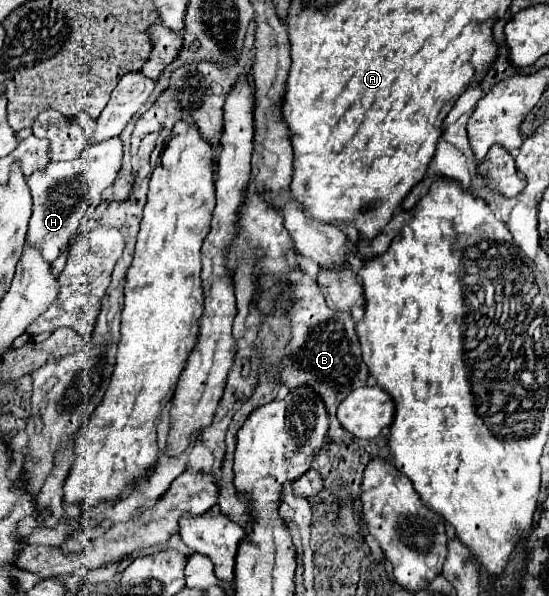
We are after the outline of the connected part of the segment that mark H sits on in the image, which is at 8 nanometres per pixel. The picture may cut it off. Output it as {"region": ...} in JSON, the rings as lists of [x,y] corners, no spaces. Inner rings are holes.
{"region":[[[116,135],[110,137],[108,141],[86,147],[84,153],[72,161],[50,163],[42,173],[34,173],[28,179],[34,199],[34,211],[28,225],[28,241],[40,245],[42,257],[46,261],[56,259],[66,249],[70,237],[78,229],[80,219],[88,215],[90,209],[94,209],[94,195],[96,195],[96,203],[100,203],[102,191],[114,183],[122,167],[122,155],[124,155],[124,145],[122,139]]]}

